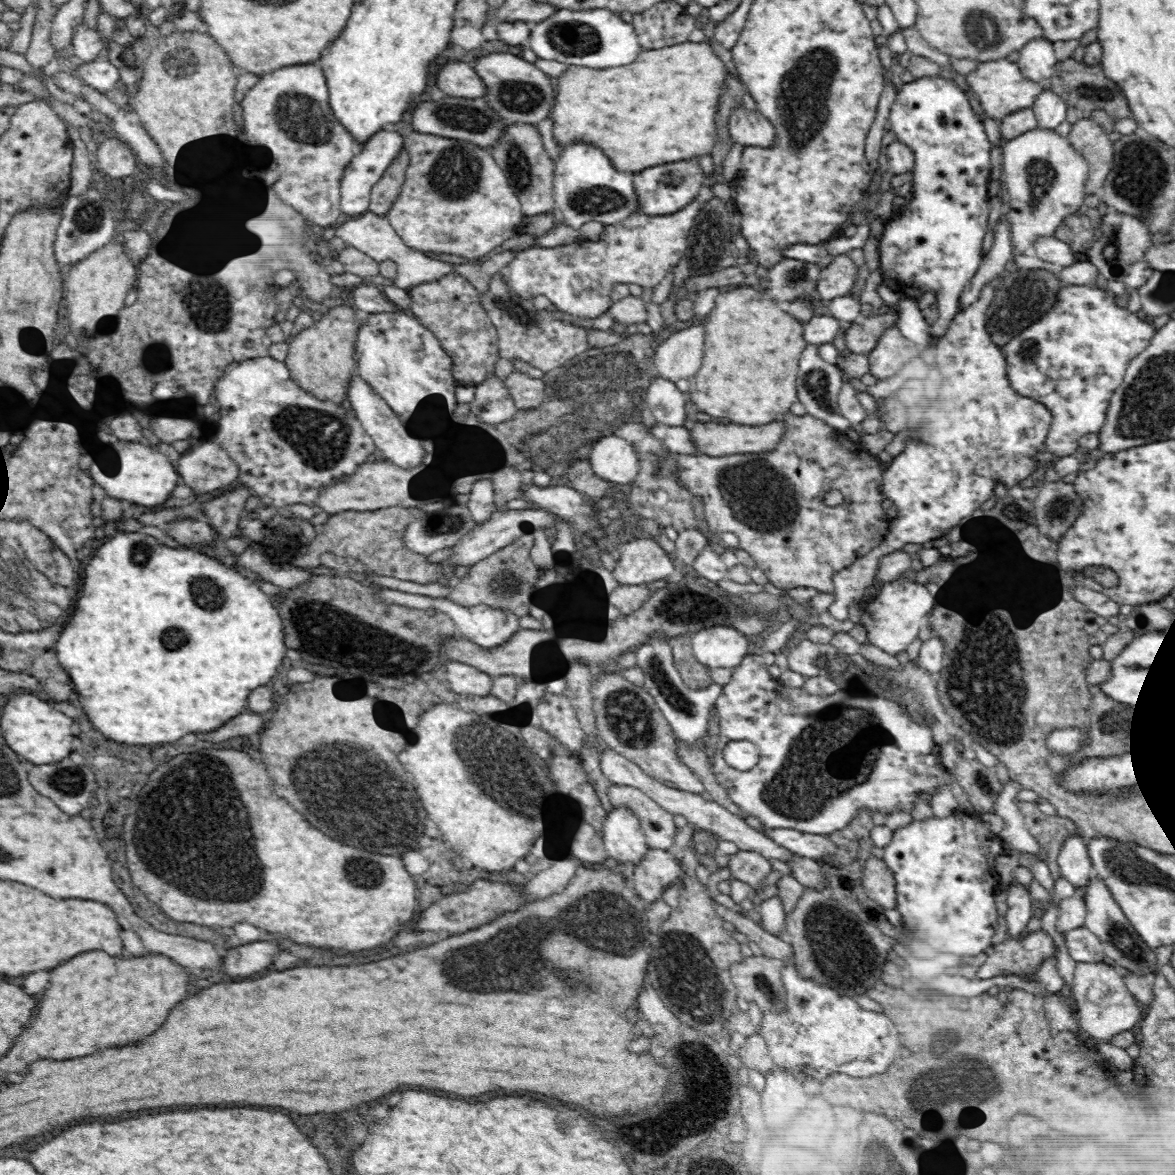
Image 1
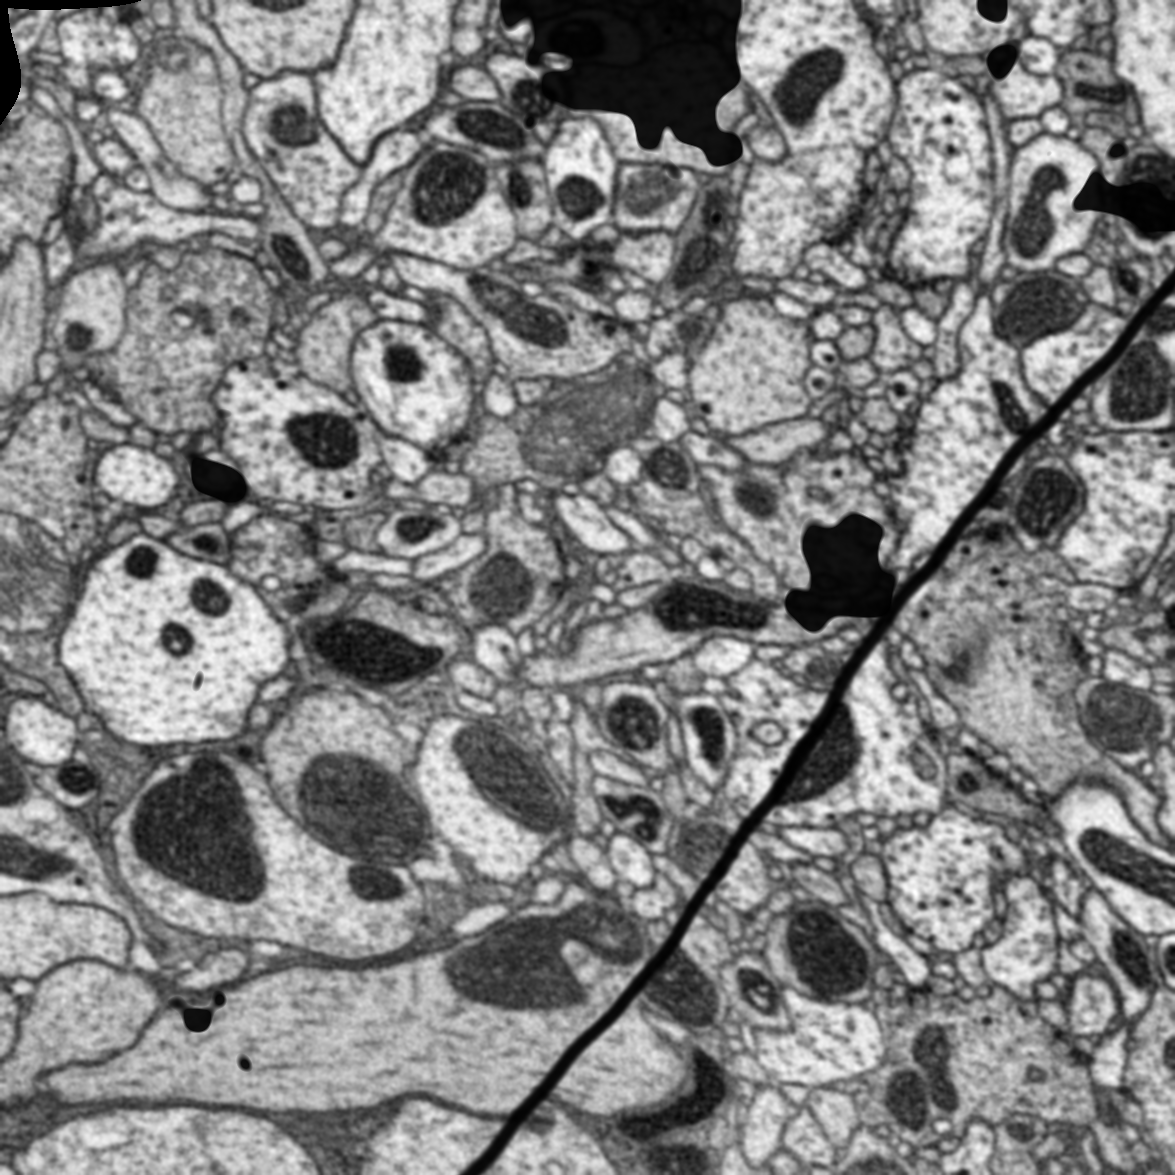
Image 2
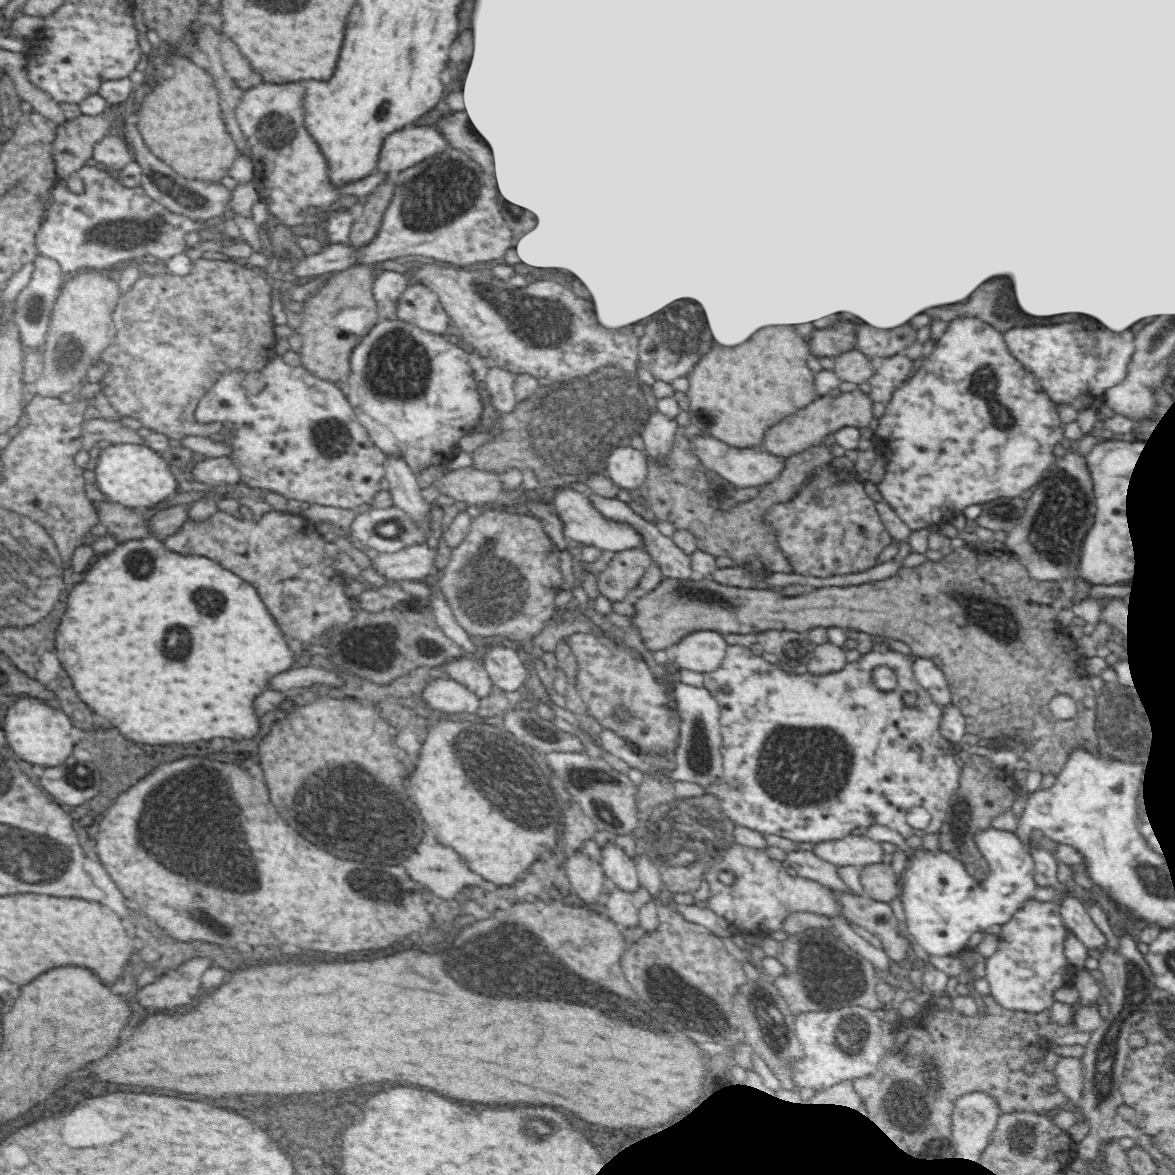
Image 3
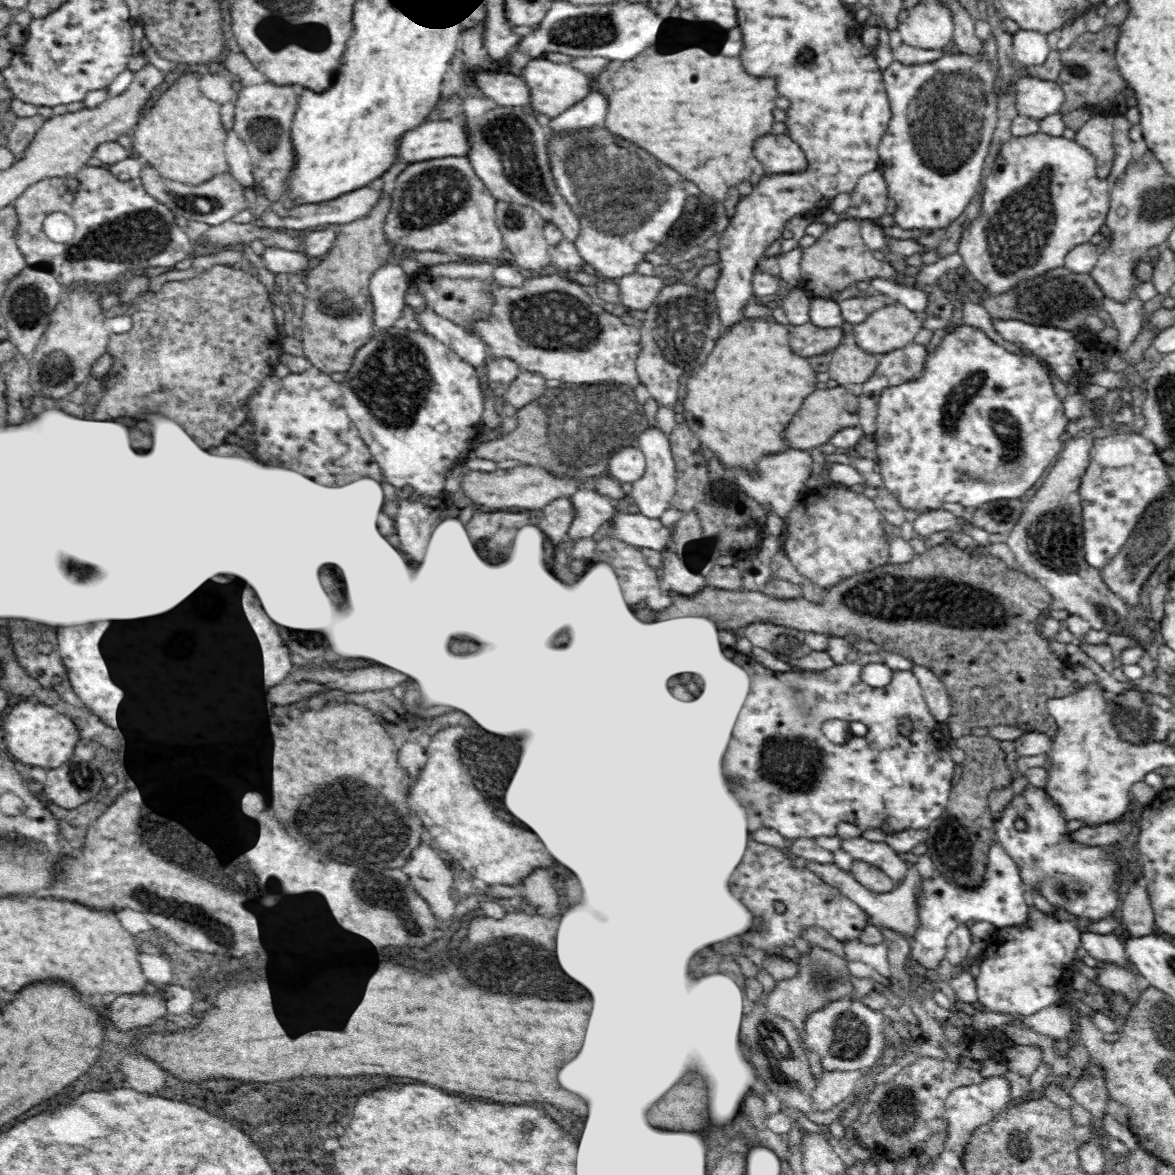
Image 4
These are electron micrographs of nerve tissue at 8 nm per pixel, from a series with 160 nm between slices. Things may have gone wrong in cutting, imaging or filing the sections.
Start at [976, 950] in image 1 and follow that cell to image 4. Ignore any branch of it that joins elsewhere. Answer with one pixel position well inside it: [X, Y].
[943, 907]

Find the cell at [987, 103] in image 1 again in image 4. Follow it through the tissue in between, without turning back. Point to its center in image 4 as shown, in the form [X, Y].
[1036, 98]

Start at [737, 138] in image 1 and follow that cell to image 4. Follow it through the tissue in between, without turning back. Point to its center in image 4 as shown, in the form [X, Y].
[781, 156]

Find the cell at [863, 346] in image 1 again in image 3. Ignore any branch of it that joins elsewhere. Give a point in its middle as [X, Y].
[839, 339]

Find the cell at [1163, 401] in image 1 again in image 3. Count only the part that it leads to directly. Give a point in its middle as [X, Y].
[1135, 398]

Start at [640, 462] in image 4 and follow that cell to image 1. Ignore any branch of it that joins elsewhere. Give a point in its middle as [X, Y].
[614, 460]

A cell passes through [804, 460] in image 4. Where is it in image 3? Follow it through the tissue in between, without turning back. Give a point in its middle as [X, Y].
[745, 469]

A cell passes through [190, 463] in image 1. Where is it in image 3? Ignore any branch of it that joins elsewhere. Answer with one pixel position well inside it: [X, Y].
[210, 471]

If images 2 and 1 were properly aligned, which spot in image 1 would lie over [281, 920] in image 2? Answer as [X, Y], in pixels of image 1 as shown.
[277, 917]

